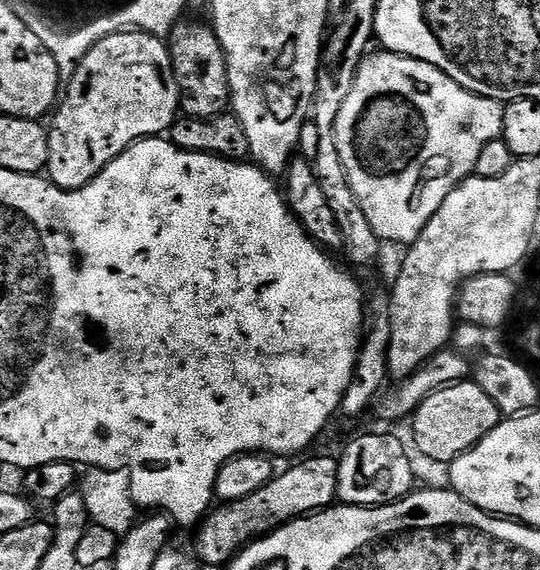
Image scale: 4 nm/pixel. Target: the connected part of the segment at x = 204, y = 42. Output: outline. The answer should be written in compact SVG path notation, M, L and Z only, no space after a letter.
M207 21L177 22L170 35L172 67L180 89L180 108L190 118L213 118L229 109L232 89L222 44Z

